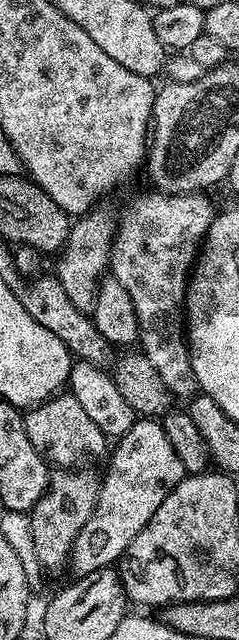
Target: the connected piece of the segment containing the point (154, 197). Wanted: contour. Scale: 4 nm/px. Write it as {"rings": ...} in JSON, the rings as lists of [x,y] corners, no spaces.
{"rings":[[[150,190],[139,196],[117,220],[115,240],[109,245],[109,272],[117,277],[121,286],[129,290],[129,298],[133,298],[133,310],[137,310],[139,323],[138,343],[144,356],[153,362],[157,374],[165,386],[176,396],[194,397],[197,392],[191,351],[187,349],[185,335],[185,301],[187,298],[187,282],[193,271],[193,265],[201,251],[201,245],[207,235],[209,226],[214,222],[217,208],[211,205],[210,195],[198,192],[168,194],[158,190]]]}

